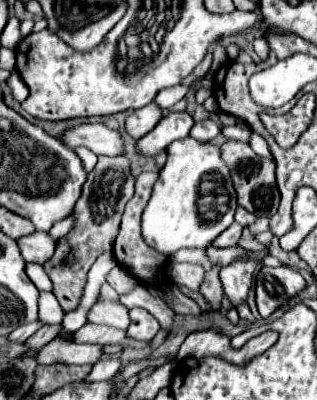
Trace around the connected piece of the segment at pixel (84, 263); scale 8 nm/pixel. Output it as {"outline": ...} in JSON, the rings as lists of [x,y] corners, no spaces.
{"outline":[[[99,157],[95,169],[87,175],[83,193],[75,203],[75,217],[77,217],[75,229],[57,241],[53,259],[43,265],[53,281],[53,295],[57,297],[65,313],[77,309],[83,297],[83,289],[87,285],[87,271],[91,269],[95,259],[103,251],[113,247],[123,209],[135,193],[133,185],[135,185],[135,177],[131,175],[127,157]]]}

